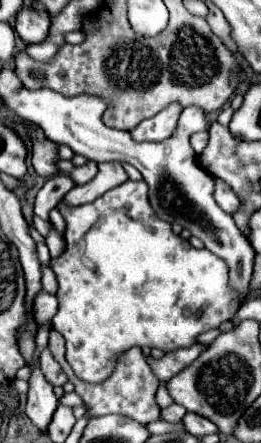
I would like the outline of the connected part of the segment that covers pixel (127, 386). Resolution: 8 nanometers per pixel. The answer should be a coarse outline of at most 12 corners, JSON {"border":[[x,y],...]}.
{"border":[[51,330],[49,350],[75,384],[89,416],[121,414],[157,422],[159,380],[139,346],[99,384],[65,362],[65,338]]}

